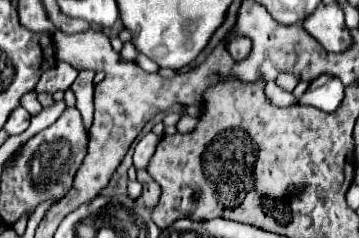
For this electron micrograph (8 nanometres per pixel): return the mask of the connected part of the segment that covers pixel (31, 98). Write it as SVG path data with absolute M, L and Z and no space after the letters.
M34 90L28 92L28 94L24 94L24 98L22 98L22 106L24 106L30 114L38 114L38 112L42 110L40 102L36 100L36 92L34 92Z

